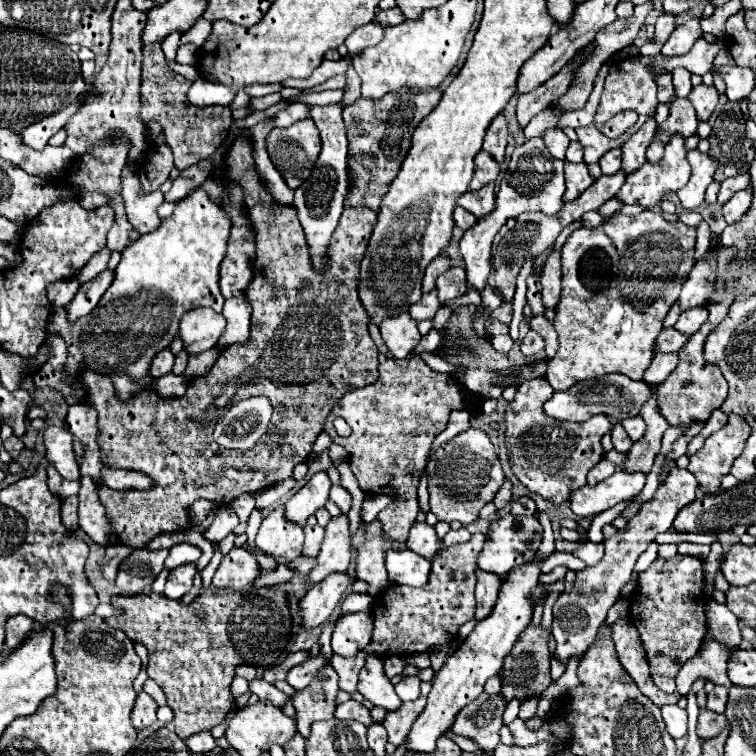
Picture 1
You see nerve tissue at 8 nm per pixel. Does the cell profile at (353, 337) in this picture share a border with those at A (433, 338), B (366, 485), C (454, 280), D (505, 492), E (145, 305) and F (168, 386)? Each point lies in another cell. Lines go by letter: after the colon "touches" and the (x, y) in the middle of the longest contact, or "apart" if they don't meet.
A: apart
B: touches (348, 392)
C: apart
D: apart
E: touches (94, 371)
F: touches (169, 398)

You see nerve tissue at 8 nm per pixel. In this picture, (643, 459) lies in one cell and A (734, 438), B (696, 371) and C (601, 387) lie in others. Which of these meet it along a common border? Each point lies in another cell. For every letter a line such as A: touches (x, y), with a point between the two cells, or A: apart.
A: apart
B: touches (659, 411)
C: touches (645, 403)

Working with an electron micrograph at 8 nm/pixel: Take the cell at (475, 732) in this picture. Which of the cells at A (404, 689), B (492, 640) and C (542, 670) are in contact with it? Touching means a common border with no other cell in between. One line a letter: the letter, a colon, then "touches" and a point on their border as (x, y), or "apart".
A: apart
B: touches (463, 707)
C: touches (502, 697)

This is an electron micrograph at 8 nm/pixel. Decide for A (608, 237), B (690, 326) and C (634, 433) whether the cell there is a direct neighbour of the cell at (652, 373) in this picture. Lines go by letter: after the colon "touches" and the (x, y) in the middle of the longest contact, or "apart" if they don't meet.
A: touches (647, 367)
B: apart
C: apart

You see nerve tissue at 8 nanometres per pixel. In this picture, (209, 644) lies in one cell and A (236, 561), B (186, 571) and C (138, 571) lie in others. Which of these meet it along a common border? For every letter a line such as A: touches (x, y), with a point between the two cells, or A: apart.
A: touches (230, 591)
B: touches (169, 597)
C: touches (134, 593)

